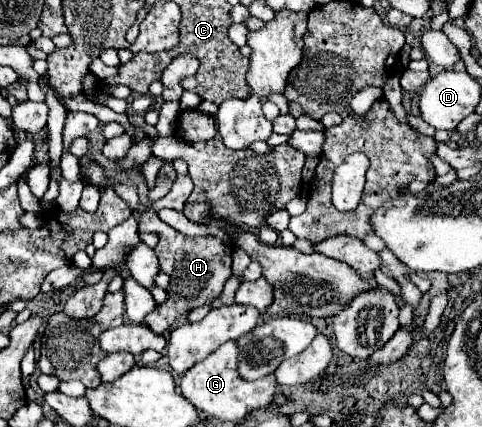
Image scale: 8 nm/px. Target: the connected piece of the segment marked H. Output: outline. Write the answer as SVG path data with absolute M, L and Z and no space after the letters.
M144 213L140 217L140 229L144 231L152 231L158 235L158 245L154 247L156 255L158 255L158 267L162 273L170 275L170 287L166 289L168 299L164 303L160 303L148 317L146 317L146 325L154 331L154 333L164 333L178 317L186 315L188 311L192 311L194 307L202 307L212 303L220 293L224 283L228 281L230 273L230 263L232 263L232 247L228 243L224 243L218 237L188 237L178 233L176 229L168 227L164 221L160 221L158 215L154 213Z

